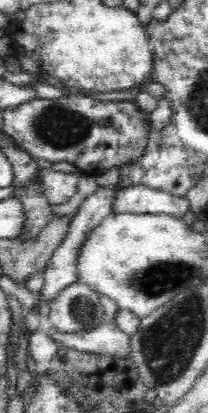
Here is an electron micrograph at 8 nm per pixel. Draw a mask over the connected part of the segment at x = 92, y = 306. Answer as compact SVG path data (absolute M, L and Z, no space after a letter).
M75 282L61 290L50 302L46 324L59 334L89 332L104 323L99 294L85 284Z

